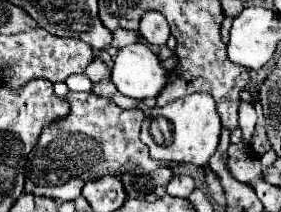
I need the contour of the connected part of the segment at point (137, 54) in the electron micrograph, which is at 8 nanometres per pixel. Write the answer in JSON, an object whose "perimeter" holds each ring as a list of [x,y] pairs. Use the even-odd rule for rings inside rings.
{"perimeter":[[[146,44],[120,48],[112,66],[114,86],[130,98],[156,98],[168,82],[168,70]]]}

